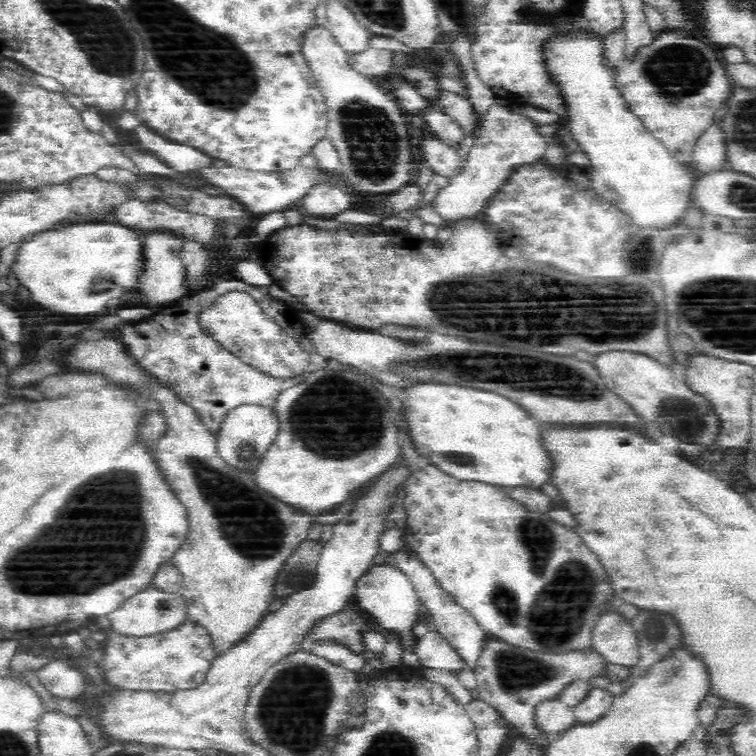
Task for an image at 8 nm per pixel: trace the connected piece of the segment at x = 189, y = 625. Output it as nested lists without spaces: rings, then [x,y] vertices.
[[[189,620],[168,635],[136,639],[107,632],[104,659],[99,664],[105,672],[104,682],[129,691],[173,691],[200,686],[208,668],[217,657],[204,628]]]

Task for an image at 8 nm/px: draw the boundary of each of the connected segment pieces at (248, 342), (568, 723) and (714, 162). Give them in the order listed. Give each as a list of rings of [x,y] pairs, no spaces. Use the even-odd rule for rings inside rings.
[[[232,292],[220,296],[212,308],[200,314],[200,324],[204,325],[211,340],[218,341],[258,373],[280,381],[291,381],[308,373],[311,365],[308,355],[297,347],[295,340],[282,333],[275,322],[261,314],[247,294]]]
[[[559,698],[540,702],[536,708],[536,719],[542,733],[550,736],[559,736],[577,725],[573,709],[565,706]]]
[[[722,122],[712,123],[698,139],[690,166],[698,166],[698,170],[716,170],[727,164],[726,135]]]

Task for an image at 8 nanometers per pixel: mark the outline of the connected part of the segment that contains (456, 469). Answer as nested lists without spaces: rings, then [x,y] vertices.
[[[415,387],[401,394],[404,417],[416,451],[424,463],[430,463],[461,481],[475,481],[508,489],[540,489],[549,484],[556,462],[544,447],[544,432],[549,428],[532,417],[525,408],[494,393],[457,387]]]

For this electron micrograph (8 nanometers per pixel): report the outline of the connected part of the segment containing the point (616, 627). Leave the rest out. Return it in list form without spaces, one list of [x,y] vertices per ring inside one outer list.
[[[604,614],[594,628],[591,646],[606,657],[610,664],[637,667],[642,649],[631,620],[620,614]]]

